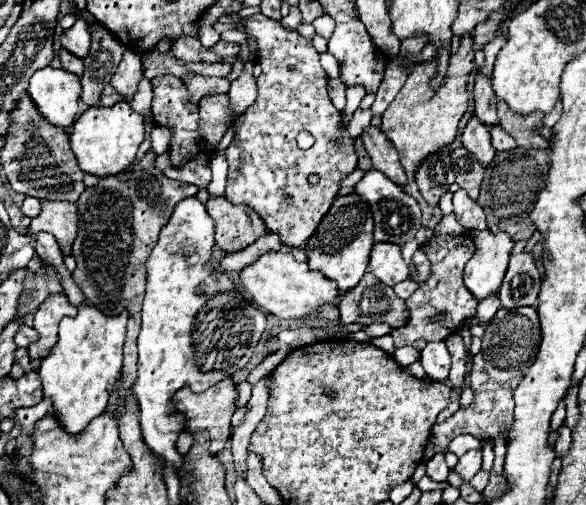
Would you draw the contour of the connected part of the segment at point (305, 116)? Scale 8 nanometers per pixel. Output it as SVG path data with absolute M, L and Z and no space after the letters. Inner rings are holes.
M264 14L244 18L236 28L256 40L256 62L262 74L258 76L256 102L234 122L236 134L226 150L230 170L224 196L232 204L254 208L266 222L268 232L278 232L284 244L304 248L338 194L340 180L356 168L354 142L342 140L338 132L340 112L328 98L328 74L320 66L318 52L310 40L298 32L284 30L280 22ZM302 130L316 138L310 150L296 146L296 136ZM308 174L318 174L320 182L310 186L306 182Z

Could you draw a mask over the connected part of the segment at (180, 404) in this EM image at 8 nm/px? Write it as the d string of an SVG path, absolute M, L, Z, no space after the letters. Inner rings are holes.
M226 378L220 384L200 392L200 394L196 394L188 386L184 386L174 394L174 406L176 406L178 412L186 414L186 428L190 432L200 432L200 430L208 428L208 432L210 432L210 452L218 454L230 438L230 428L232 428L230 418L236 410L236 384L234 384L232 378Z

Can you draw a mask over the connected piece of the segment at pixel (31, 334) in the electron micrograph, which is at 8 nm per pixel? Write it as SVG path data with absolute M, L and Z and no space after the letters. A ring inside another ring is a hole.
M20 324L18 332L16 332L16 336L14 336L14 342L16 342L18 346L28 346L28 344L32 344L36 338L38 338L38 332L36 332L32 326Z

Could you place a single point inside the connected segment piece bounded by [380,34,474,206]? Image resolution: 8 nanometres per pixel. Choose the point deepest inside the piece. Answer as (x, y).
(421, 120)

